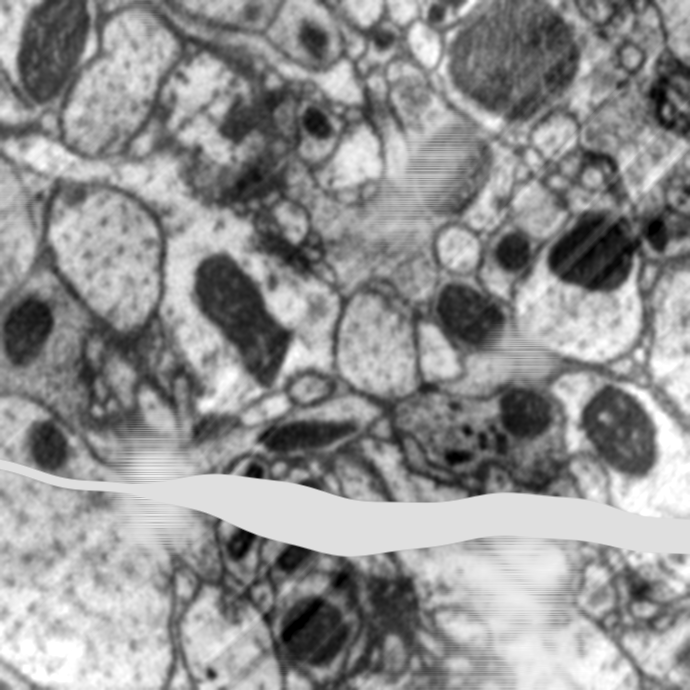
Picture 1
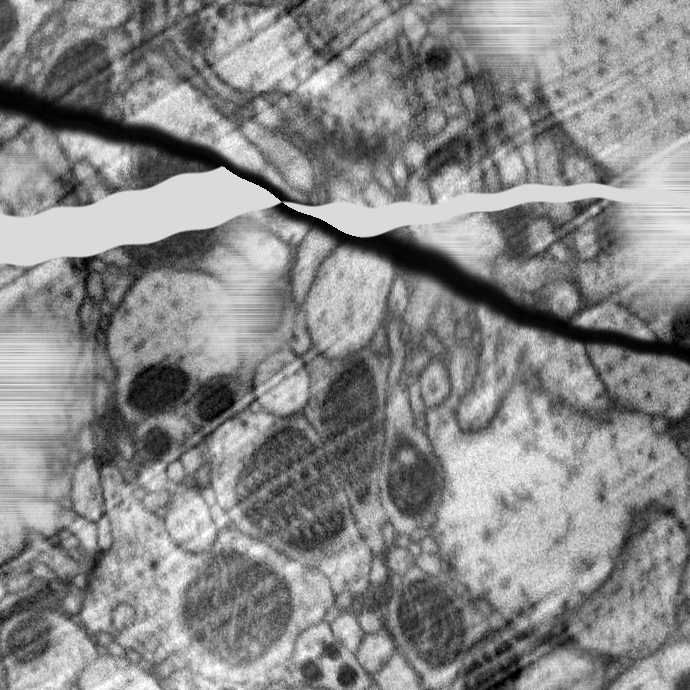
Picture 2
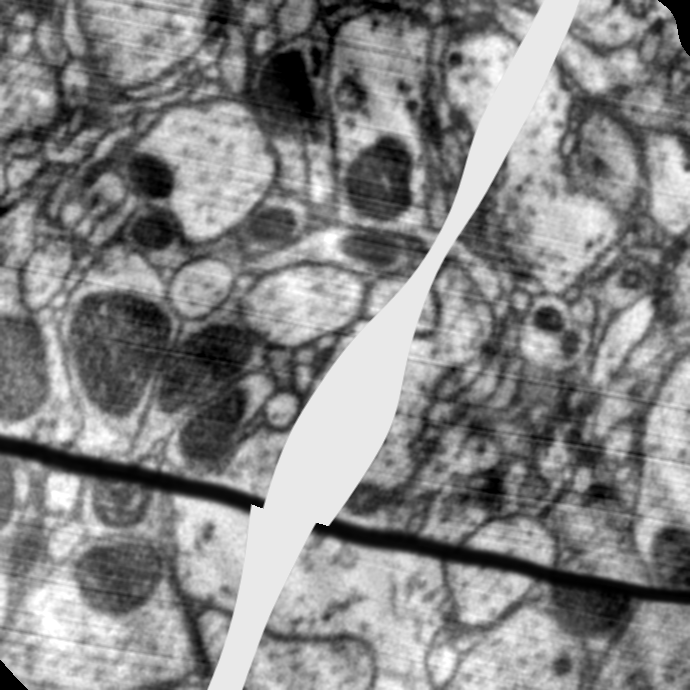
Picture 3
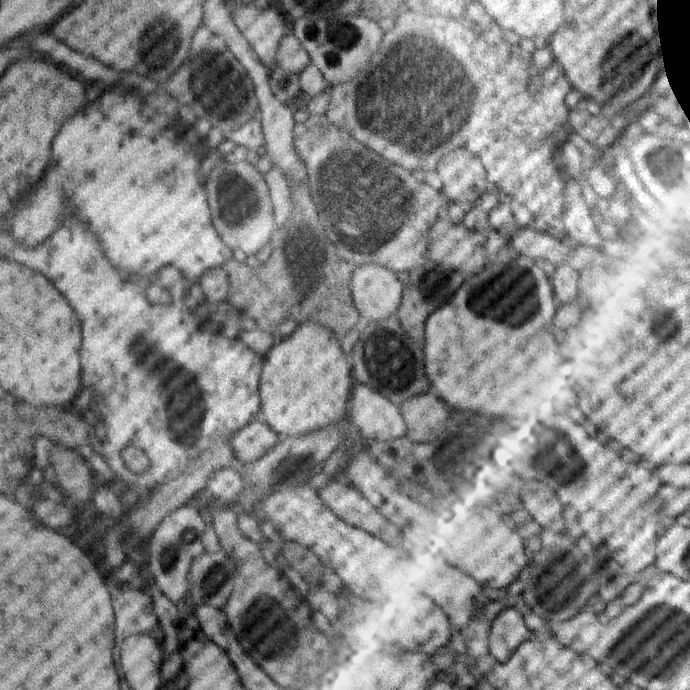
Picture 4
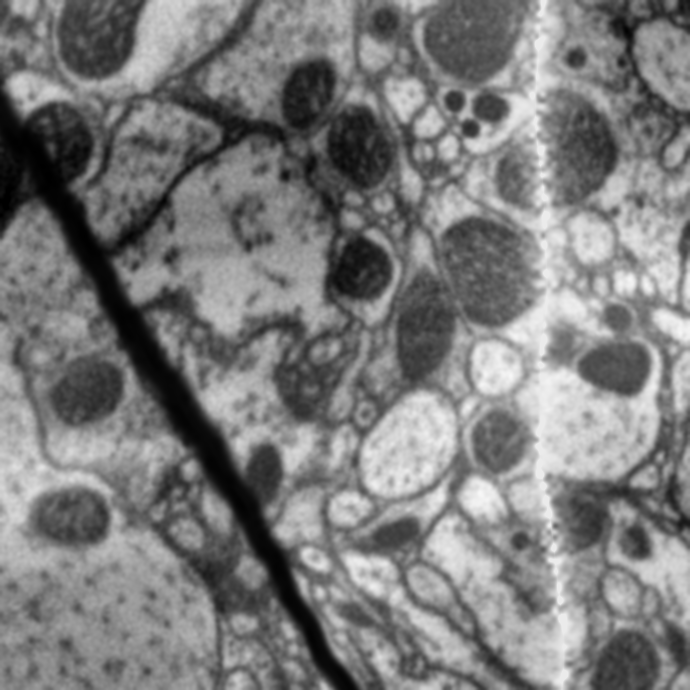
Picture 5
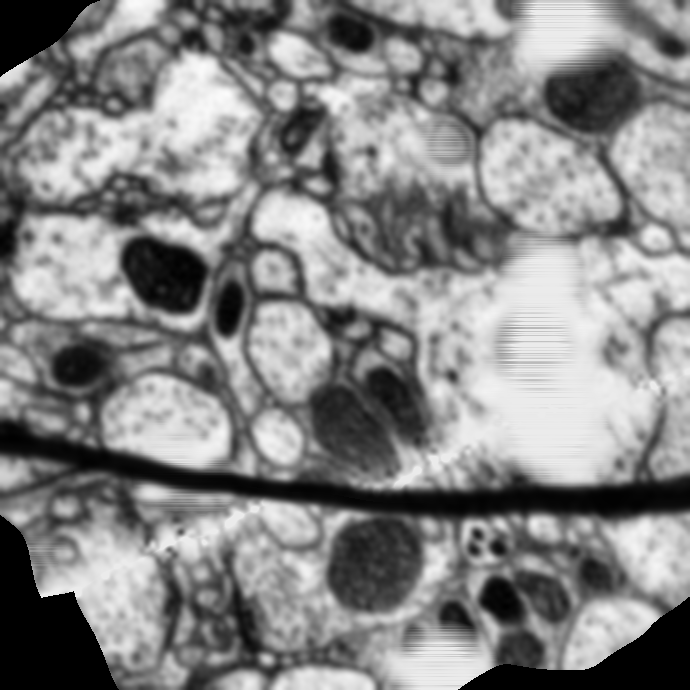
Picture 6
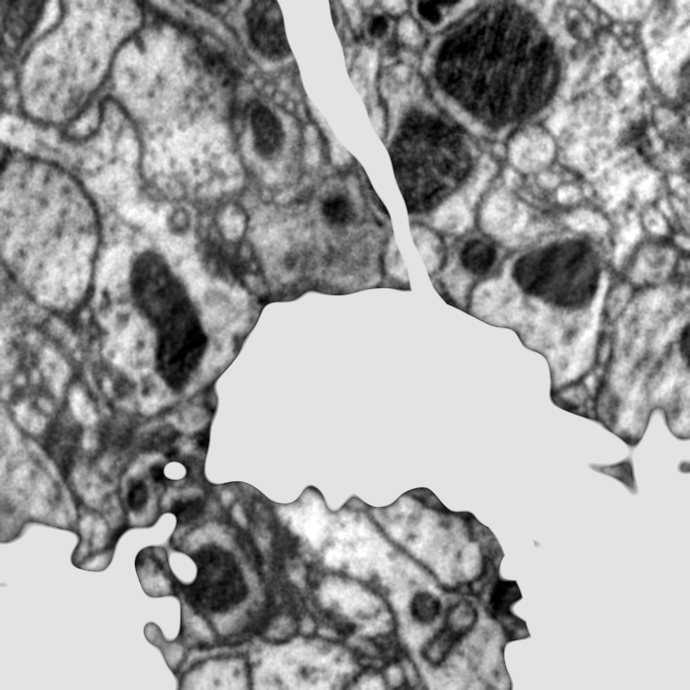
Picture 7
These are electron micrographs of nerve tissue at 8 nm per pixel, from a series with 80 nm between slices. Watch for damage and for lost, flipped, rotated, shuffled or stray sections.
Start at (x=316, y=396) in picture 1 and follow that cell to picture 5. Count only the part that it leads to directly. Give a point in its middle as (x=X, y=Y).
(x=349, y=508)

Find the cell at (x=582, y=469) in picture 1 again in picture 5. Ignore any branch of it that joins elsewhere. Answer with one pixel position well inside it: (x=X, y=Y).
(x=624, y=595)

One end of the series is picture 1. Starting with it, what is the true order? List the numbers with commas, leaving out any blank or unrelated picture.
1, 7, 4, 5, 2, 3, 6

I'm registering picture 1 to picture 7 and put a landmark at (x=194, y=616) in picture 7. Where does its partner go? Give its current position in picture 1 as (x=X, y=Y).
(x=298, y=667)

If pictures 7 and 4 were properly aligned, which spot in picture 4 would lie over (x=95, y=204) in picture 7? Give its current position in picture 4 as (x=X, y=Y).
(x=69, y=292)

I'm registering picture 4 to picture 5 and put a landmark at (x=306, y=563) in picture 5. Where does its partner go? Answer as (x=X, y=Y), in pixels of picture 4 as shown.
(x=227, y=492)

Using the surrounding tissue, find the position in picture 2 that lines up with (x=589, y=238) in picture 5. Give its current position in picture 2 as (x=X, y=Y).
(x=194, y=518)

